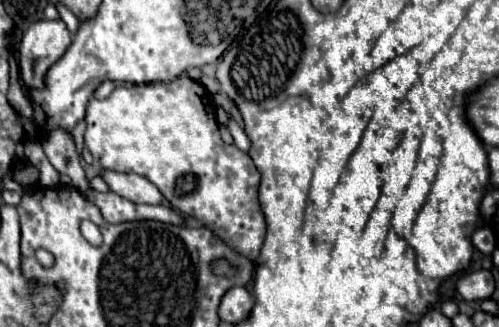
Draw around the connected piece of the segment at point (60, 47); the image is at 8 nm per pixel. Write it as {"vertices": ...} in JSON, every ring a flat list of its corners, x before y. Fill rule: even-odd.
{"vertices":[[41,20,29,26,19,44,19,70,27,88,45,88,47,70,65,54,71,32,63,20]]}

